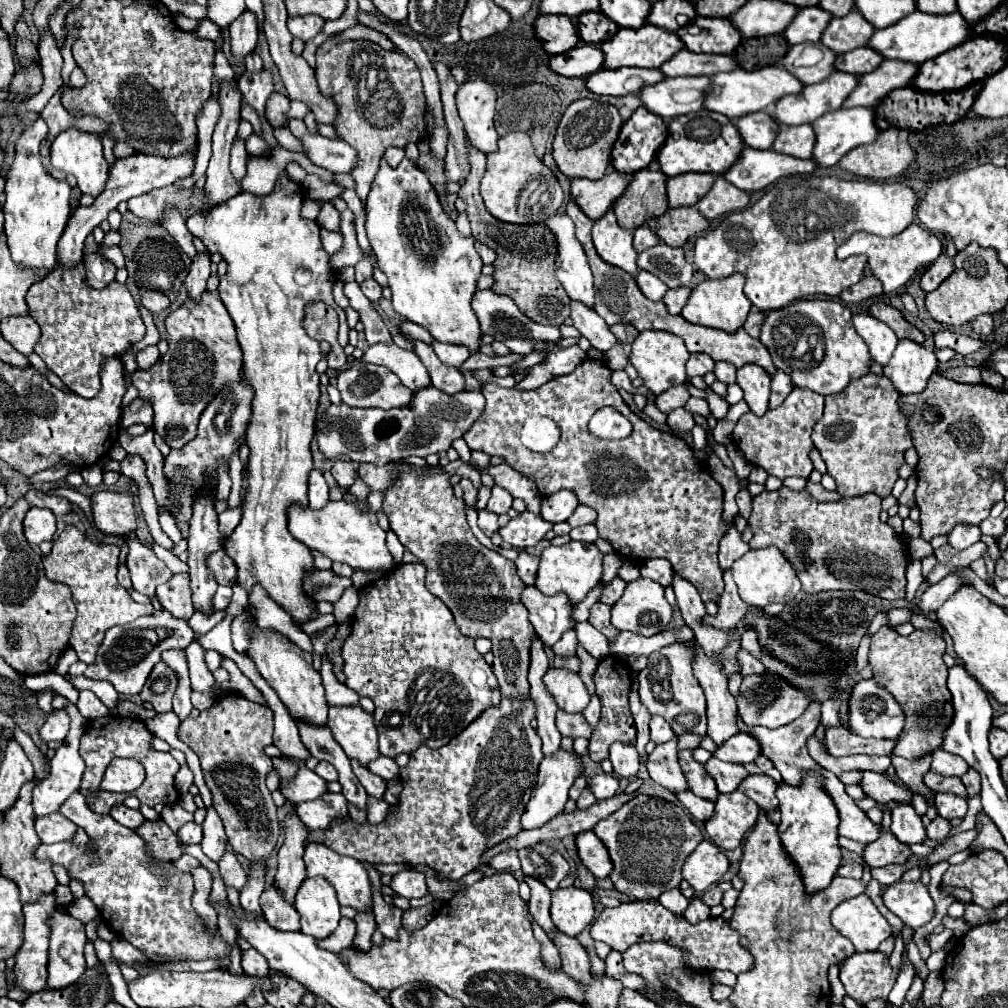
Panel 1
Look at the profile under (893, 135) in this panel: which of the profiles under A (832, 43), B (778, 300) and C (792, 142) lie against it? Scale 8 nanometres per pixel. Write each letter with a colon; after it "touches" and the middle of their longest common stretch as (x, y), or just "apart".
A: apart
B: touches (879, 180)
C: apart

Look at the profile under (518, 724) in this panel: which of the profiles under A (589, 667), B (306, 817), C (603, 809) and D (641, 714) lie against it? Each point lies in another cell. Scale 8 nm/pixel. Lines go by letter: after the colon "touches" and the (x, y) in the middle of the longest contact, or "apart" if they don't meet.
A: apart
B: touches (329, 825)
C: touches (498, 843)
D: apart

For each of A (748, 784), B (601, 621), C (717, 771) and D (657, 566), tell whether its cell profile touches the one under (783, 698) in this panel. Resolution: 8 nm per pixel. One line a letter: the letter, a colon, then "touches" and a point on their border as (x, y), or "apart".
A: apart
B: apart
C: apart
D: apart

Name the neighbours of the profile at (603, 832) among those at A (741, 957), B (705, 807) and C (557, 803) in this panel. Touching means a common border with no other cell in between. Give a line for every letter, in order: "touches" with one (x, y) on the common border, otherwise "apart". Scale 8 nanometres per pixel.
A: touches (644, 900)
B: touches (685, 809)
C: apart

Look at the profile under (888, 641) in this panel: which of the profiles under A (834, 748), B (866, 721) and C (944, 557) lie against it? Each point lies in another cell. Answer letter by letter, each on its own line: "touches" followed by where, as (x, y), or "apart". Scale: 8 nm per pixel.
A: touches (894, 746)
B: touches (895, 702)
C: apart

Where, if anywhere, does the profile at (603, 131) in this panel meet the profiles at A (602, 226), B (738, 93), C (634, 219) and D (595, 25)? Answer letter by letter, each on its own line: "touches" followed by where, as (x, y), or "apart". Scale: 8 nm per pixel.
A: apart
B: apart
C: apart
D: apart

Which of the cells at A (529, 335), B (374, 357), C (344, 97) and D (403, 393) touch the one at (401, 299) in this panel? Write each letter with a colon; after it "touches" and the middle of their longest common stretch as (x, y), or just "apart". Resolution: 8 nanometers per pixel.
A: touches (474, 311)
B: apart
C: touches (373, 179)
D: apart

